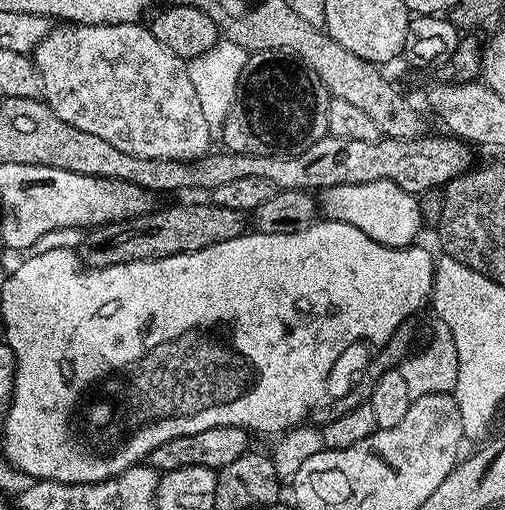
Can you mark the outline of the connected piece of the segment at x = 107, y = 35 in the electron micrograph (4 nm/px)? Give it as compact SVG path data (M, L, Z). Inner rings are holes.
M61 23L50 28L49 34L38 43L31 58L41 76L41 92L46 105L71 127L99 135L106 143L127 151L127 155L139 155L149 159L172 161L197 161L210 152L211 130L199 107L199 95L195 95L195 83L191 83L189 66L175 56L159 39L152 28L135 25L75 25Z

